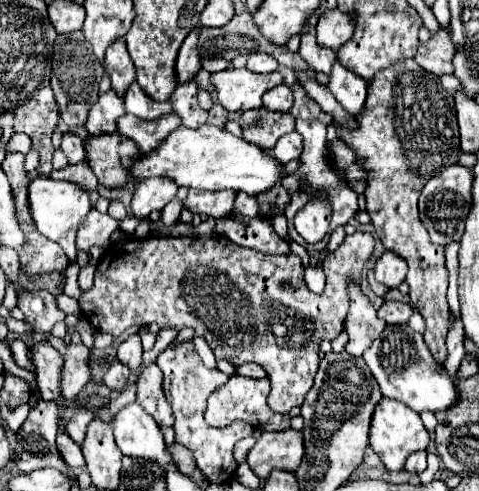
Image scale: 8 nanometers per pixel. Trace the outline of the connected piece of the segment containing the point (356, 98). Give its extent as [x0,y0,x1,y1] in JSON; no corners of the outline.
[327,59,367,115]

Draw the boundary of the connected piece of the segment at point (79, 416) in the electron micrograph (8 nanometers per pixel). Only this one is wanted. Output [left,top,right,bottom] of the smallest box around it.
[67,413,95,445]

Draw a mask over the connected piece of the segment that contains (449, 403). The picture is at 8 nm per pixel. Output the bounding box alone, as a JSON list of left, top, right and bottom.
[363,325,461,411]

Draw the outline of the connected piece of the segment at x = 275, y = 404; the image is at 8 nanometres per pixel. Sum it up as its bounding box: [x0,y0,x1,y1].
[79,231,375,413]

